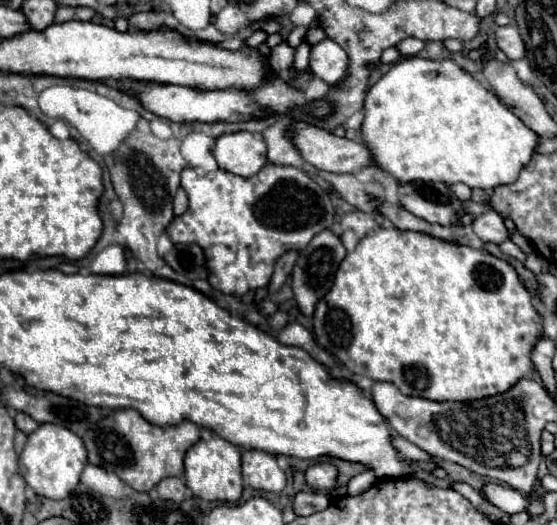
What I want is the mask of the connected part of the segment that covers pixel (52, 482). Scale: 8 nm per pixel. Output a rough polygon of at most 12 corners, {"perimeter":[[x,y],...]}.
{"perimeter":[[39,424],[19,456],[25,482],[61,500],[87,450],[59,424]]}

